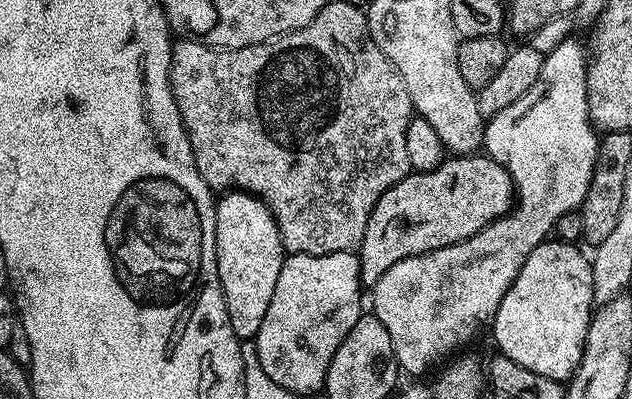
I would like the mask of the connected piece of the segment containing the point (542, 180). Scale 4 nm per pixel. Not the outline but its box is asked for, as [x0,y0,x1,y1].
[484,41,599,233]

